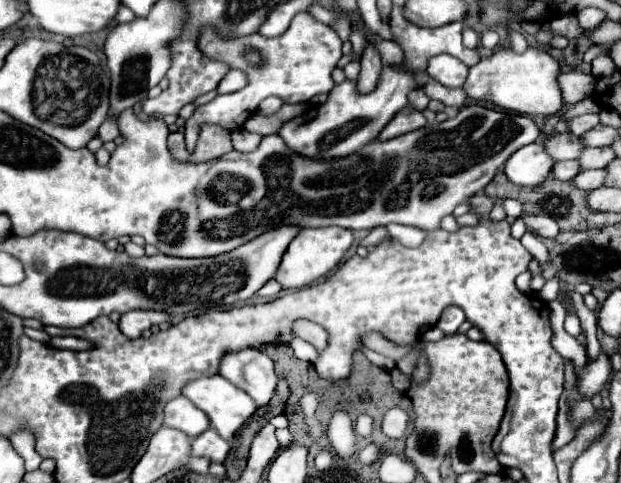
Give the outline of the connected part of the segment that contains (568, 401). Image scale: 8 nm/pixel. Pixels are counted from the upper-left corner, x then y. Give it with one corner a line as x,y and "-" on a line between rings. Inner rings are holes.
577,387
573,391
565,391
559,399
559,415
557,415
557,435
553,441
553,449
563,447
565,443
569,443
577,429
591,419
595,413
591,401
581,399
581,395
577,393

